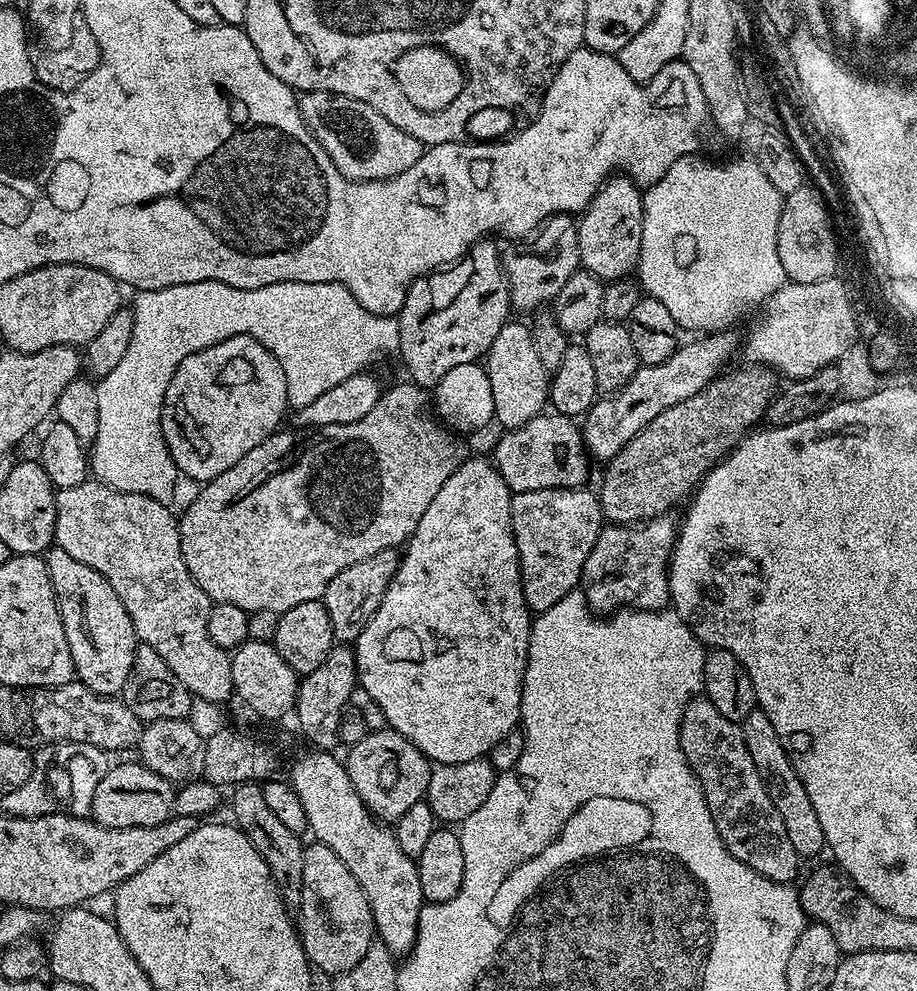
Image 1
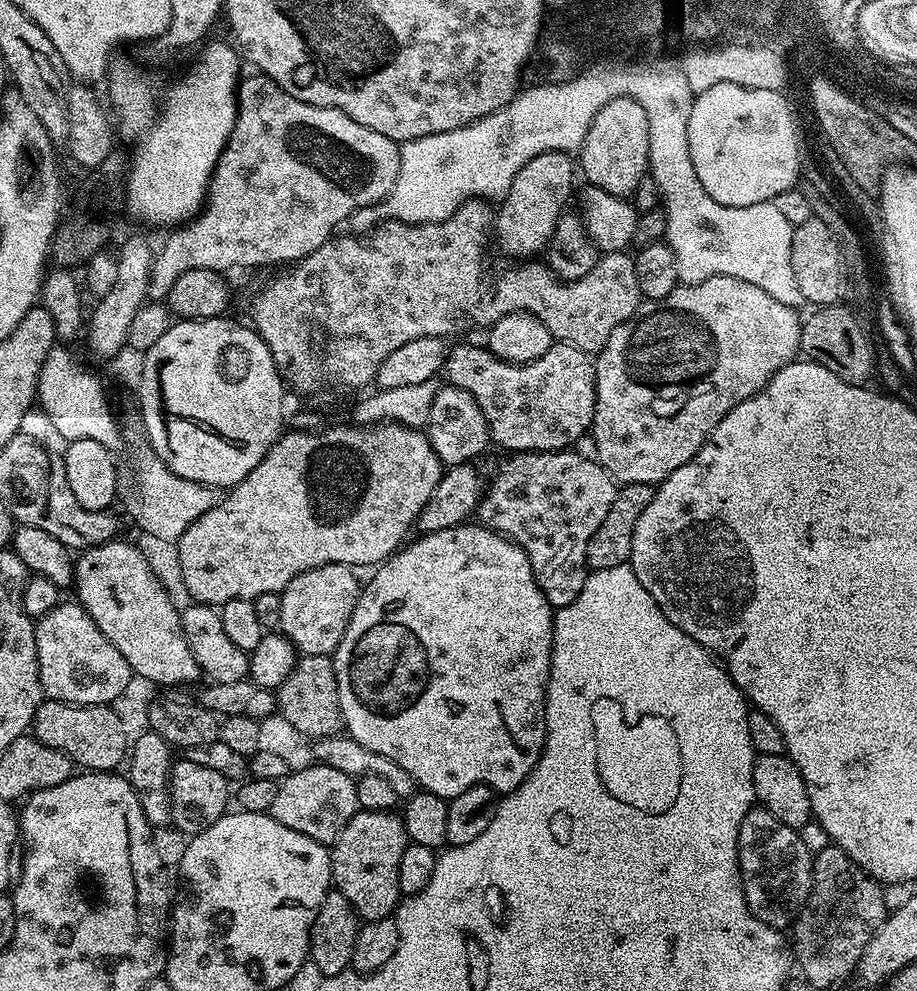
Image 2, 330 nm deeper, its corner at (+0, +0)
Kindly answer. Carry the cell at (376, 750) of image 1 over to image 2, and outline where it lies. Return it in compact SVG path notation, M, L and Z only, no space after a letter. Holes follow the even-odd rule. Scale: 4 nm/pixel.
M357 810L335 844L331 845L335 887L352 903L361 921L381 920L395 913L396 905L402 899L398 886L398 862L402 862L402 850L409 843L404 821L395 811Z

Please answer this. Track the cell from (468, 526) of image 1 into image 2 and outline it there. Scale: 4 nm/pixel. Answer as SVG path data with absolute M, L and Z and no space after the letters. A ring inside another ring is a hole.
M465 522L453 528L447 528L446 530L425 532L416 539L418 540L414 541L415 539L413 539L411 542L405 543L399 550L393 552L383 564L379 565L379 567L373 571L376 573L374 573L369 580L366 580L366 583L360 589L358 602L354 606L354 614L346 626L346 634L342 634L342 642L338 642L338 646L332 656L332 665L338 678L338 698L342 706L344 728L346 729L347 735L358 741L362 746L366 746L366 750L374 750L374 754L382 754L386 758L390 758L390 762L398 762L398 766L402 766L402 770L406 770L406 774L410 774L414 777L417 785L419 785L423 791L429 792L430 794L438 794L446 801L454 799L458 794L462 794L462 790L470 790L479 784L493 788L498 794L510 793L534 770L534 766L540 761L540 756L544 752L544 740L548 737L546 722L544 721L544 699L548 693L548 675L550 674L550 666L552 665L552 622L554 619L554 609L542 594L542 590L534 578L534 570L530 566L530 558L527 554L512 540L508 540L504 536L499 536L499 534L493 532L492 529L485 528L483 524L479 522Z

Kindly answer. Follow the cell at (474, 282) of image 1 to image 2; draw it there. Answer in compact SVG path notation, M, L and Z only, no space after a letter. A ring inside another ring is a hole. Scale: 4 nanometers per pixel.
M547 152L538 154L514 174L514 182L510 182L510 190L499 201L494 212L494 240L504 247L504 252L512 258L536 258L545 251L548 246L548 239L552 237L554 226L558 218L564 215L569 207L568 195L572 192L572 168L574 172L574 160L567 152Z

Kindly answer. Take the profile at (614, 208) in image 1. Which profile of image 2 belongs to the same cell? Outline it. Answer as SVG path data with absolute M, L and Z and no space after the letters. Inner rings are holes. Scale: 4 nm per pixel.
M619 96L614 102L606 102L602 110L594 118L590 130L584 139L584 145L578 153L578 168L584 171L584 176L589 185L594 188L601 188L615 196L631 197L640 183L646 180L646 173L650 168L650 122L646 122L646 110L634 102L634 98Z

